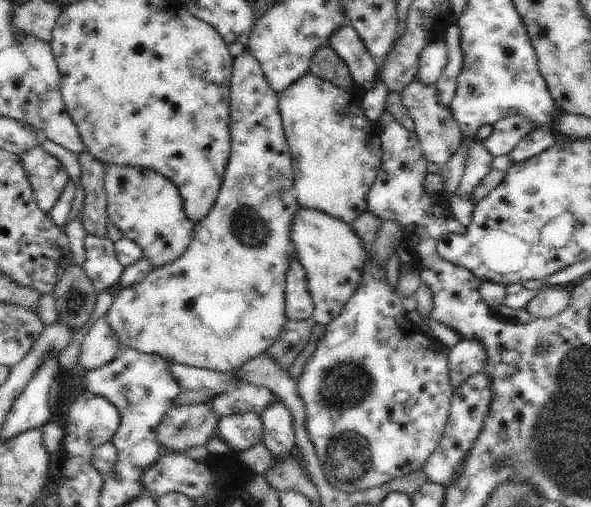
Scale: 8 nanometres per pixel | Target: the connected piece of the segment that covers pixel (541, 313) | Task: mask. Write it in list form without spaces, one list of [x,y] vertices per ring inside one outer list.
[[[551,287],[532,297],[526,304],[526,309],[533,318],[553,318],[563,312],[571,302],[571,292],[565,288]]]

